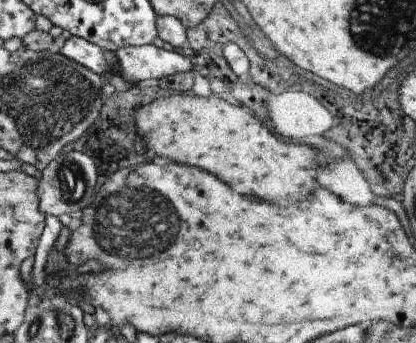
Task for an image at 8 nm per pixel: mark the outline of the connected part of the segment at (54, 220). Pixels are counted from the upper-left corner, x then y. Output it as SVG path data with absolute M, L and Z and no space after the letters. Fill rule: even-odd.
M49 213L44 216L44 229L42 229L40 237L38 237L38 245L34 249L33 266L30 274L30 277L34 278L35 282L44 288L46 285L43 284L43 268L46 267L46 256L50 252L50 248L56 240L62 226L57 216L50 215Z

